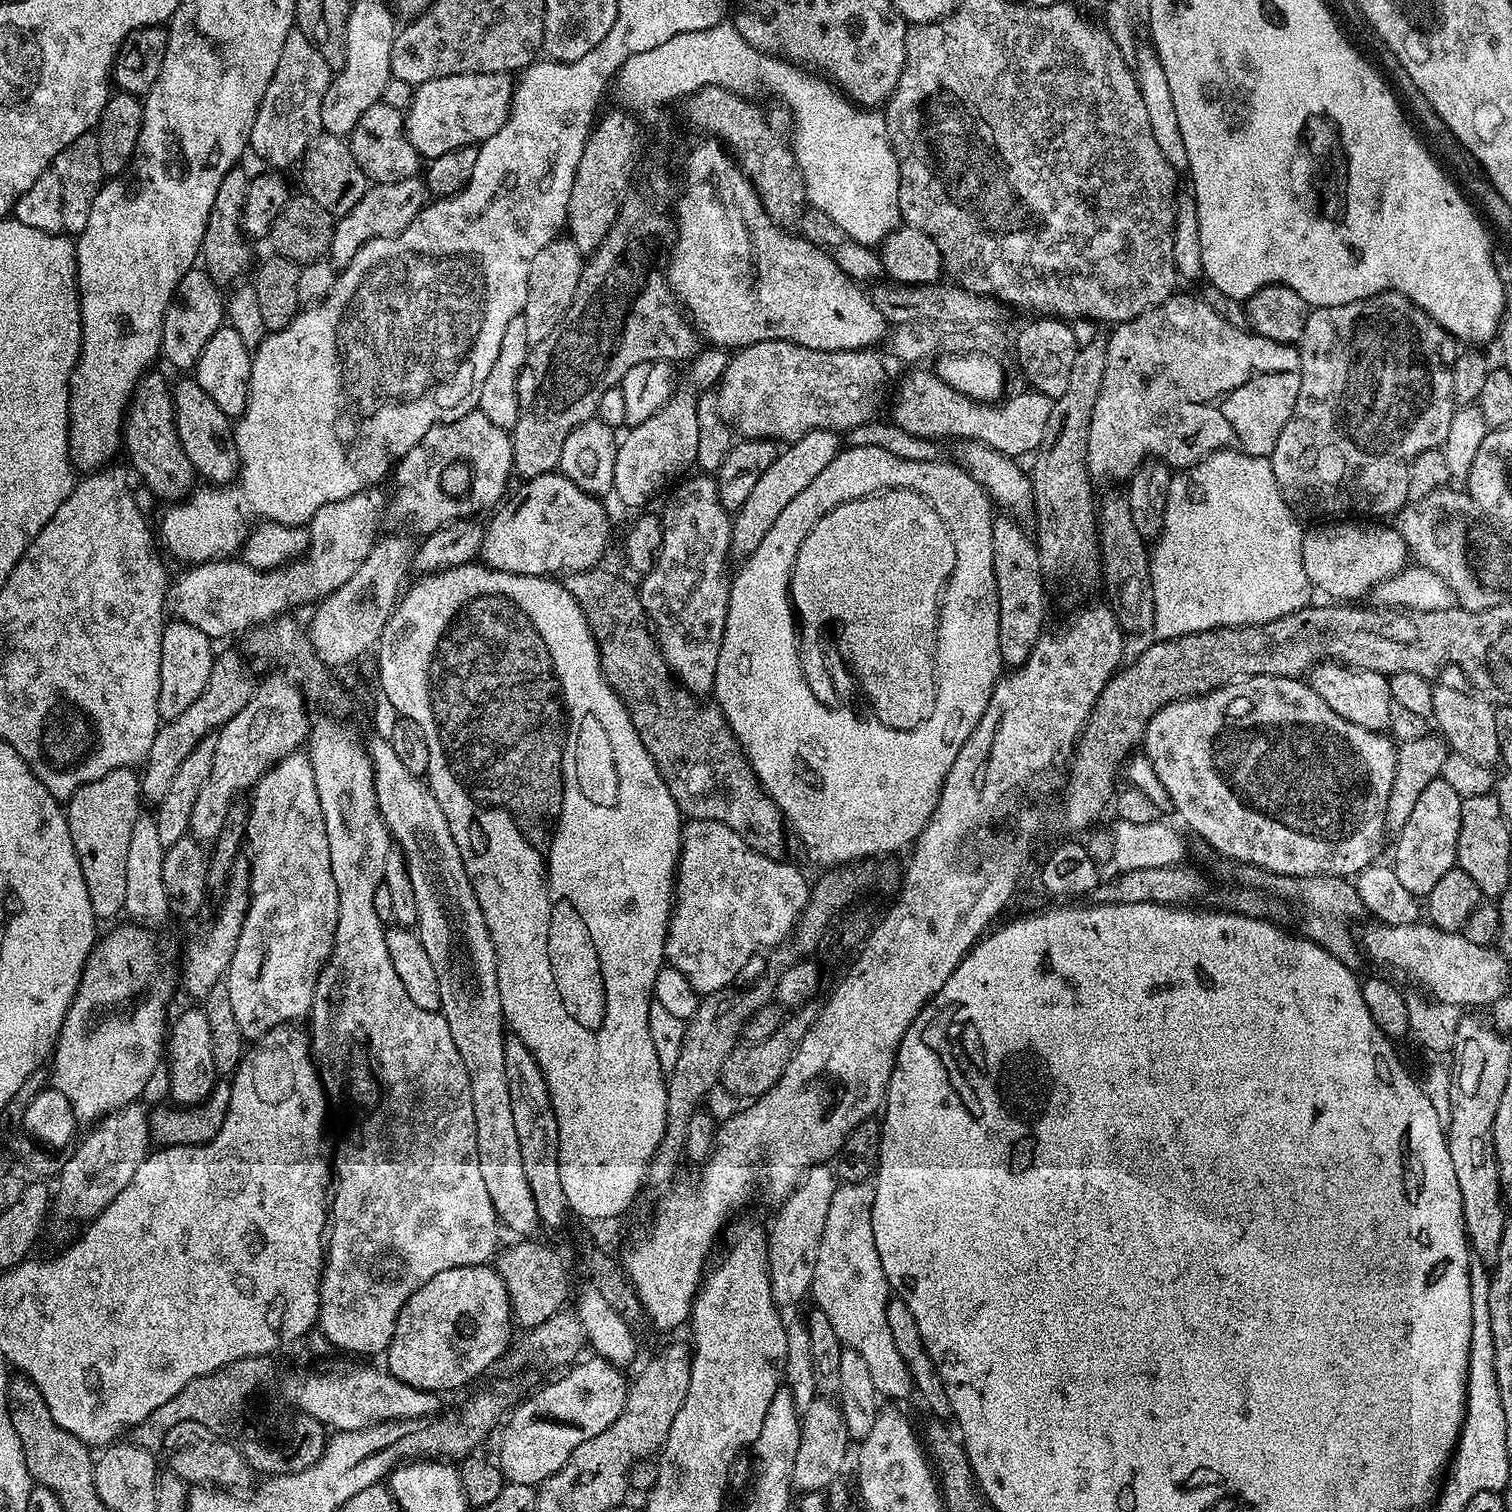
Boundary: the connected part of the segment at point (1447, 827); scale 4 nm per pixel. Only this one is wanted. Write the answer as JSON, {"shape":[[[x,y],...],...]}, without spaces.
{"shape":[[[1441,779],[1430,782],[1422,794],[1418,794],[1418,802],[1414,802],[1414,810],[1410,818],[1406,818],[1406,826],[1400,829],[1396,840],[1396,861],[1394,867],[1398,874],[1398,882],[1410,890],[1417,898],[1427,897],[1430,890],[1434,890],[1438,878],[1446,874],[1451,868],[1456,867],[1456,847],[1458,846],[1458,830],[1462,822],[1462,806],[1460,805],[1461,797],[1454,794],[1453,788]]]}

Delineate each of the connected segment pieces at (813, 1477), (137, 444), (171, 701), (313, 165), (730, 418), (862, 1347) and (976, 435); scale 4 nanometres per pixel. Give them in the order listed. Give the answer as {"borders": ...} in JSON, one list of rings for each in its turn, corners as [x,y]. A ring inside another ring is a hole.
{"borders":[[[[818,1398],[802,1409],[800,1418],[800,1441],[794,1458],[792,1486],[797,1493],[824,1492],[841,1479],[844,1459],[848,1456],[850,1437],[839,1407],[831,1399]]],[[[149,370],[140,377],[136,388],[132,391],[130,407],[126,413],[126,419],[122,429],[122,448],[132,459],[131,467],[134,469],[135,475],[140,475],[143,487],[152,491],[153,497],[160,496],[164,502],[180,502],[185,499],[193,491],[194,485],[198,480],[198,473],[192,467],[190,458],[186,458],[186,450],[182,450],[182,442],[178,438],[178,430],[176,429],[176,407],[172,402],[172,388],[170,380],[163,376],[157,370]]],[[[173,619],[165,623],[162,634],[162,666],[160,667],[160,685],[158,686],[158,710],[165,721],[182,714],[188,706],[203,692],[210,678],[214,659],[213,641],[202,630]]],[[[321,131],[320,135],[306,146],[300,170],[300,180],[304,183],[303,191],[334,218],[354,210],[354,206],[358,206],[362,194],[366,194],[370,186],[368,175],[364,173],[362,166],[354,162],[351,143],[345,137],[325,131]]],[[[789,340],[754,343],[731,355],[716,386],[719,412],[726,423],[745,439],[767,439],[789,444],[815,429],[847,432],[879,413],[877,410],[886,390],[886,370],[881,358],[874,353],[871,349],[812,350]]],[[[859,1180],[853,1184],[837,1183],[834,1190],[834,1198],[830,1198],[830,1210],[826,1210],[826,1230],[822,1230],[822,1242],[818,1246],[818,1258],[814,1262],[814,1278],[812,1279],[811,1299],[814,1301],[815,1307],[822,1310],[822,1314],[826,1314],[826,1318],[830,1318],[830,1326],[834,1326],[834,1334],[838,1334],[841,1345],[844,1348],[853,1348],[858,1354],[862,1354],[863,1361],[866,1362],[867,1369],[870,1370],[870,1378],[874,1381],[877,1393],[881,1397],[887,1398],[889,1401],[900,1402],[896,1400],[904,1400],[908,1395],[913,1395],[914,1385],[912,1383],[912,1375],[908,1370],[908,1364],[904,1361],[904,1356],[898,1341],[890,1334],[890,1324],[886,1322],[886,1306],[890,1299],[890,1289],[888,1279],[882,1270],[882,1258],[878,1258],[878,1246],[874,1246],[874,1226],[872,1225],[872,1215],[874,1214],[874,1194],[876,1193],[875,1183],[868,1180]]],[[[926,369],[908,371],[910,373],[899,382],[894,392],[890,418],[902,430],[935,440],[942,440],[944,436],[952,436],[954,440],[977,440],[1013,458],[1029,455],[1041,444],[1053,409],[1053,401],[1048,395],[1032,388],[995,402],[975,401],[954,390],[935,371]]]]}

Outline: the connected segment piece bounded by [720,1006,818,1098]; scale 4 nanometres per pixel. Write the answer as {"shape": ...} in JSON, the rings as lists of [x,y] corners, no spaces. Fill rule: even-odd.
{"shape":[[[812,1006],[801,1007],[799,1010],[793,1011],[785,1019],[783,1026],[774,1030],[774,1034],[770,1034],[770,1038],[757,1044],[744,1042],[737,1046],[722,1066],[720,1075],[722,1088],[725,1088],[732,1096],[748,1096],[747,1098],[755,1098],[762,1095],[763,1092],[768,1092],[778,1082],[782,1070],[786,1070],[790,1058],[798,1050],[802,1038],[806,1038],[817,1015],[815,1007],[813,1009]]]}

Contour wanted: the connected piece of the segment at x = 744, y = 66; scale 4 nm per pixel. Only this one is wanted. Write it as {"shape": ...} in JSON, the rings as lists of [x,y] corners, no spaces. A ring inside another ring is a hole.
{"shape":[[[721,22],[706,30],[678,34],[667,42],[662,42],[662,46],[654,46],[654,50],[642,50],[642,54],[634,54],[632,57],[636,64],[624,65],[634,72],[632,80],[636,80],[636,88],[642,88],[648,76],[658,72],[660,80],[668,80],[668,102],[710,86],[725,88],[749,98],[755,97],[755,92],[760,87],[768,92],[777,92],[792,111],[792,124],[796,129],[790,132],[790,143],[802,170],[807,203],[822,214],[834,218],[835,224],[842,226],[851,240],[859,244],[879,245],[901,223],[898,162],[888,141],[886,122],[879,111],[865,110],[853,104],[839,87],[833,86],[827,79],[811,71],[801,70],[779,55],[759,52],[750,46],[750,42],[746,42],[746,38],[742,38],[742,34],[738,34],[736,25],[732,22]]]}

